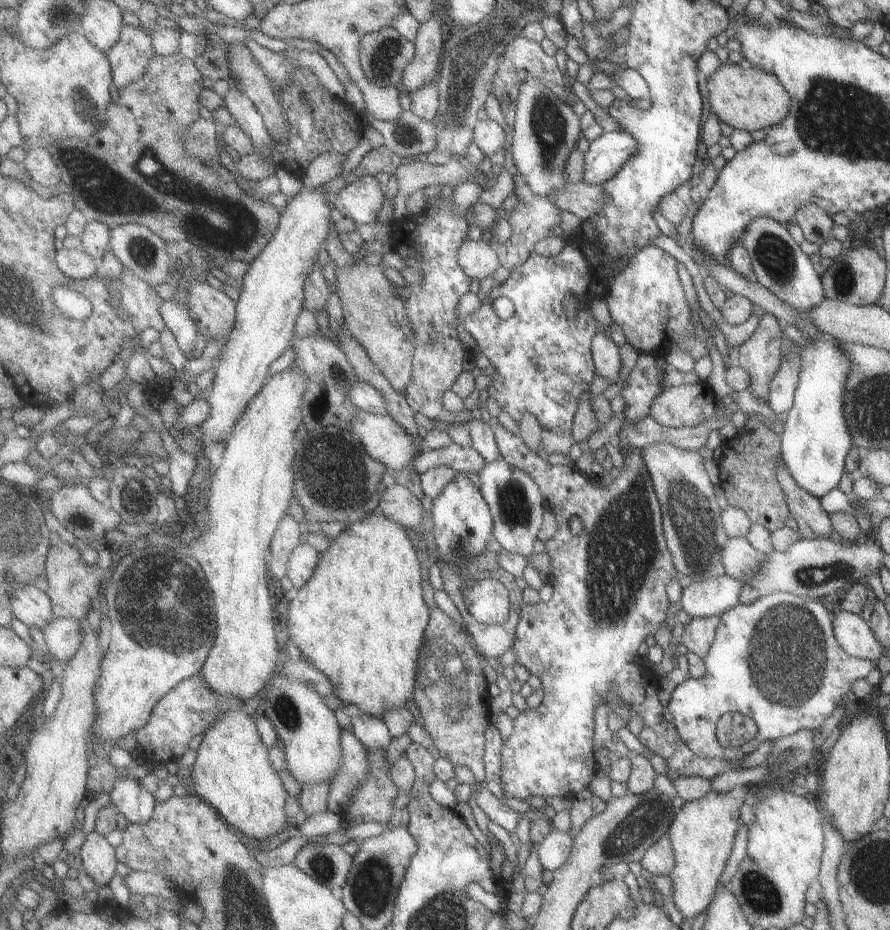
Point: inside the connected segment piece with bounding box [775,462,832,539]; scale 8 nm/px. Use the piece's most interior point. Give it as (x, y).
(812, 523)

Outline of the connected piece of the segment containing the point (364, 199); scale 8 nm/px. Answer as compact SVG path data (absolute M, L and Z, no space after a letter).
M372 175L361 176L335 196L334 210L337 216L351 218L356 224L377 222L377 216L385 204L387 194L382 184Z

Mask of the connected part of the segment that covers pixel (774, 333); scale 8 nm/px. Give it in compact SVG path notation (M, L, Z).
M763 313L759 316L757 327L751 336L738 346L738 364L749 373L750 385L747 391L755 396L753 399L765 401L770 376L776 371L779 364L779 345L782 341L780 339L781 327L780 321L772 314Z

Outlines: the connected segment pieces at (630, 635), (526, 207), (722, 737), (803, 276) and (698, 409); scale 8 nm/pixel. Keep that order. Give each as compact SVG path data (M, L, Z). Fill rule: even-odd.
M497 417L486 419L492 427L503 458L531 474L531 479L540 487L542 497L546 498L546 504L558 525L557 532L545 542L545 552L552 560L550 583L553 595L548 601L539 601L522 608L520 623L516 627L516 640L510 649L515 654L517 664L541 678L544 699L535 710L525 709L519 713L514 719L513 733L504 740L501 752L501 788L505 799L507 797L507 801L521 805L532 796L542 796L546 800L567 796L575 798L589 786L598 768L593 748L595 710L610 691L618 692L617 704L625 702L630 708L631 716L635 714L643 719L643 731L637 738L647 749L663 758L669 777L702 776L711 780L722 772L737 771L735 767L739 759L727 761L697 756L681 738L674 722L664 718L659 721L659 716L666 709L655 698L658 679L647 674L647 666L642 664L637 654L645 638L666 624L669 610L667 584L679 576L664 533L660 497L640 448L630 448L624 458L624 465L619 469L619 476L612 479L612 483L605 488L602 486L603 478L597 477L592 482L572 463L555 466L548 464L518 434L501 426ZM573 516L582 520L583 531L579 536L575 536L569 528L569 520Z
M516 174L514 177L514 189L518 196L518 203L514 210L508 212L509 218L507 220L512 228L512 235L504 244L496 246L500 264L509 272L513 268L521 266L526 261L528 255L534 252L538 239L551 236L548 235L549 230L553 226L558 225L560 211L560 208L549 199L544 197L537 198L521 174Z
M725 713L718 724L719 742L726 747L738 747L751 740L757 729L751 718L739 713Z
M767 217L753 219L751 227L744 232L744 238L740 243L750 258L755 280L777 297L777 300L791 304L803 315L824 299L820 275L809 261L809 257L791 239L784 224Z
M705 382L667 387L652 404L649 416L666 427L698 427L717 410L717 398Z

